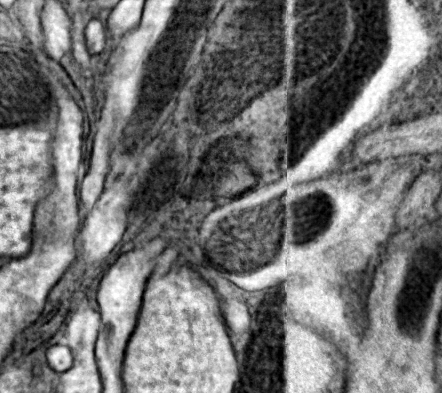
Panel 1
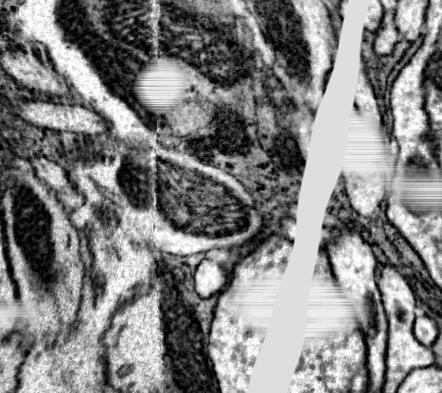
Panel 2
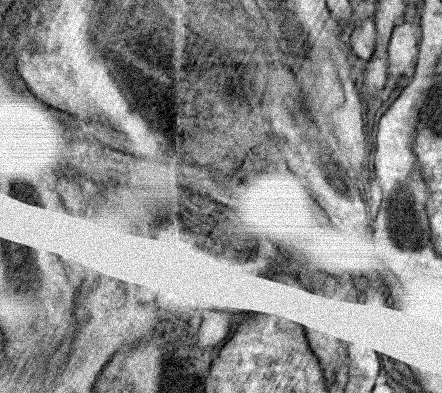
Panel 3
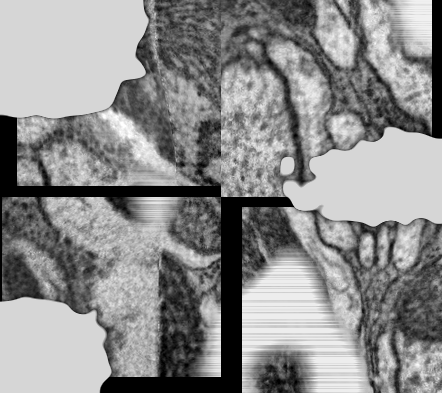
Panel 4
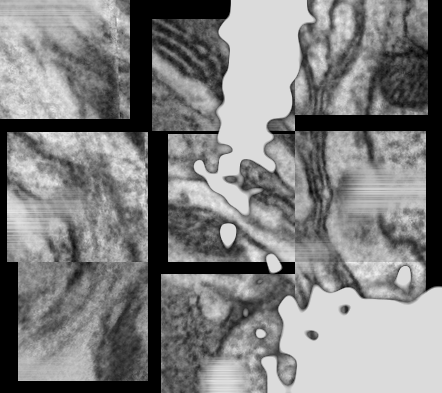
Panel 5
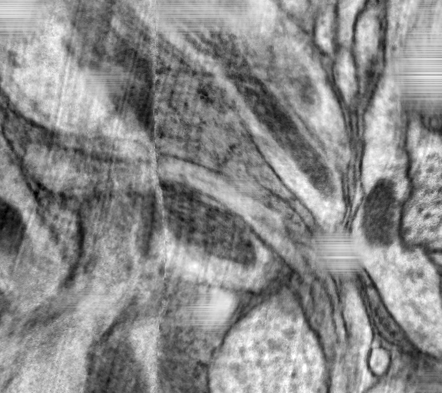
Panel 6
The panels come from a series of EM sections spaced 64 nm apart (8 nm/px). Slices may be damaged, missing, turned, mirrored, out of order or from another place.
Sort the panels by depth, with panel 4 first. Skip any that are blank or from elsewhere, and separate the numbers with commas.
4, 1, 2, 3, 6, 5

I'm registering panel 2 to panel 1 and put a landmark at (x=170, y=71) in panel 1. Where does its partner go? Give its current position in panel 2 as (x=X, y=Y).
(x=281, y=34)

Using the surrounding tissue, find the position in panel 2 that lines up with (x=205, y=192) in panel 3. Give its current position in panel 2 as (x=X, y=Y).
(x=185, y=164)

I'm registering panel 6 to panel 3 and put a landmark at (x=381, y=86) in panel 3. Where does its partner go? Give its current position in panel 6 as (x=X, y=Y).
(x=353, y=78)

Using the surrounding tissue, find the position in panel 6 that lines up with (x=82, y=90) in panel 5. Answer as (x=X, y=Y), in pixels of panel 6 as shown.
(x=120, y=90)

